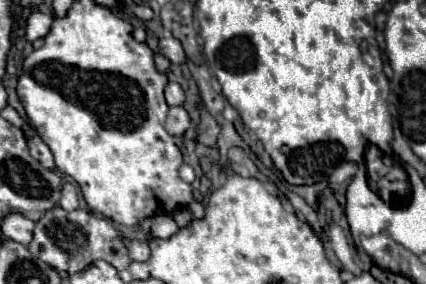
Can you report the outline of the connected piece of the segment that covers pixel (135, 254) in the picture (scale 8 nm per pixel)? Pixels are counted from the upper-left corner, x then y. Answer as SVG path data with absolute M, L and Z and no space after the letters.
M130 242L130 258L136 262L146 262L150 258L148 242Z

